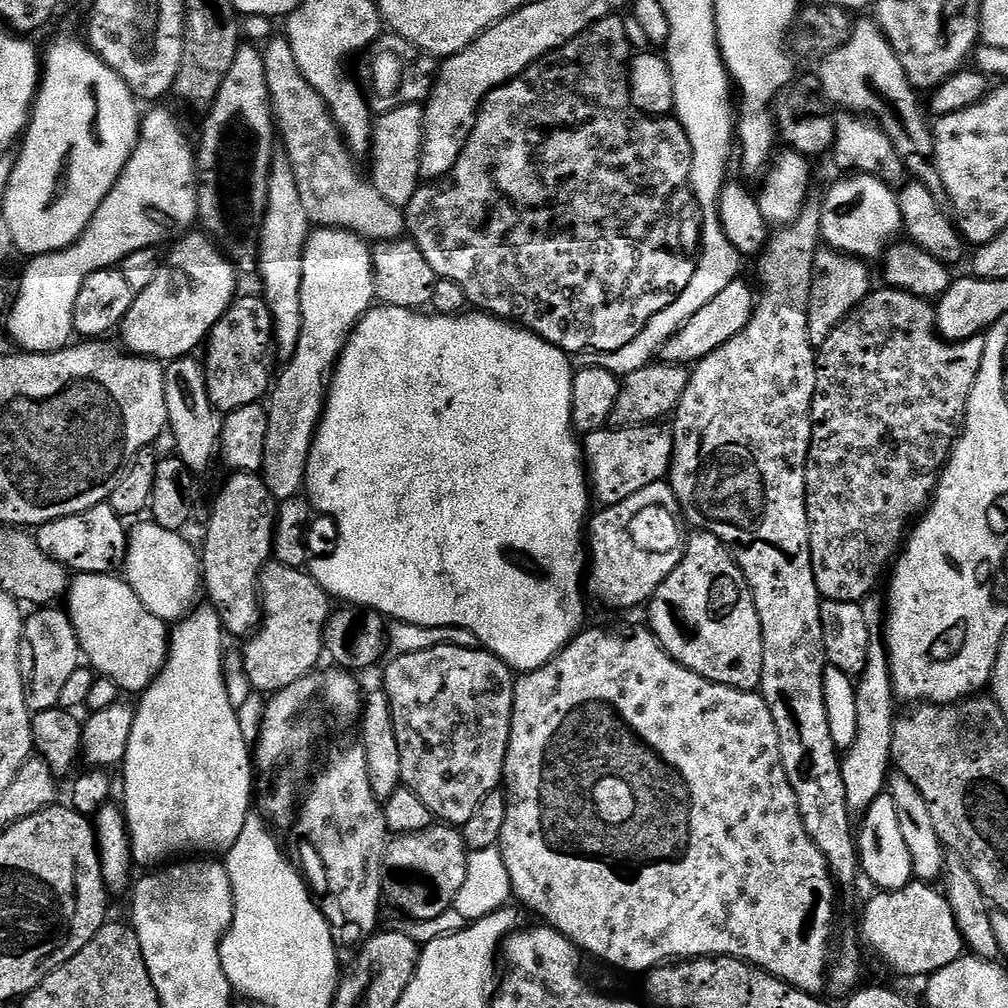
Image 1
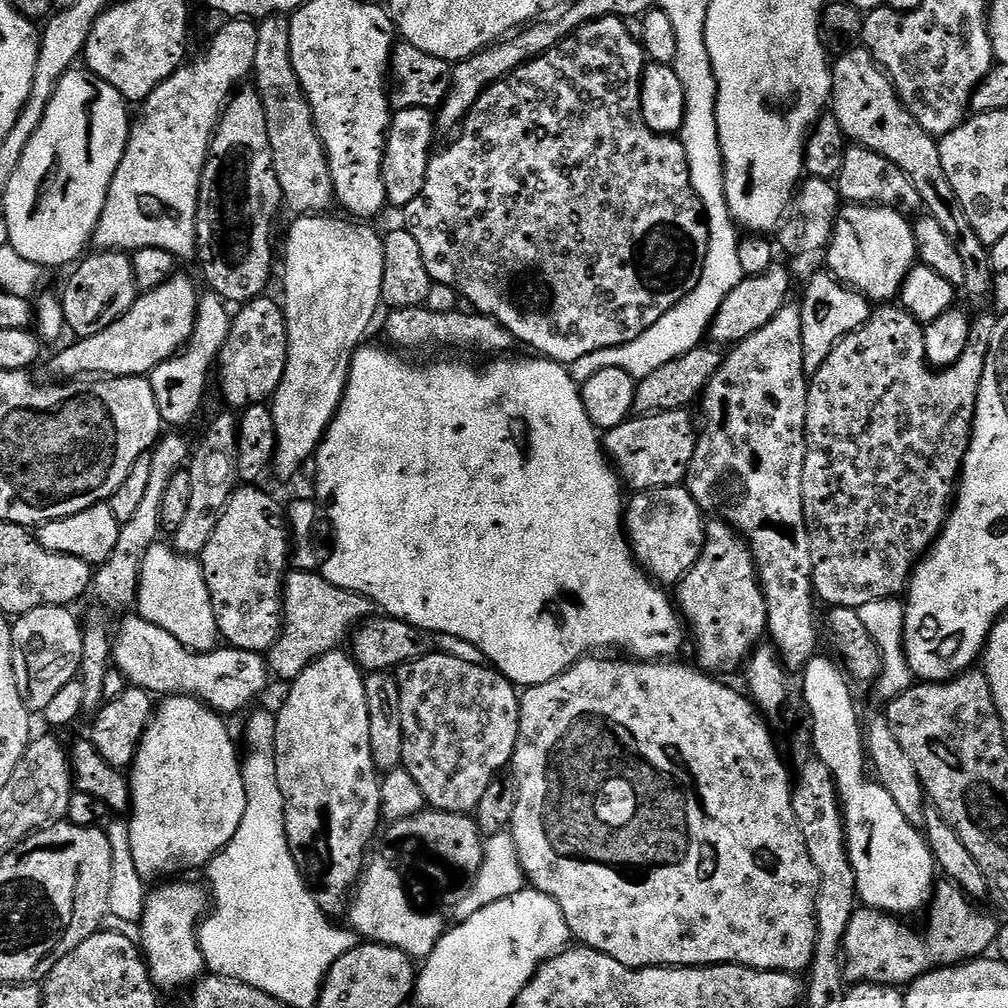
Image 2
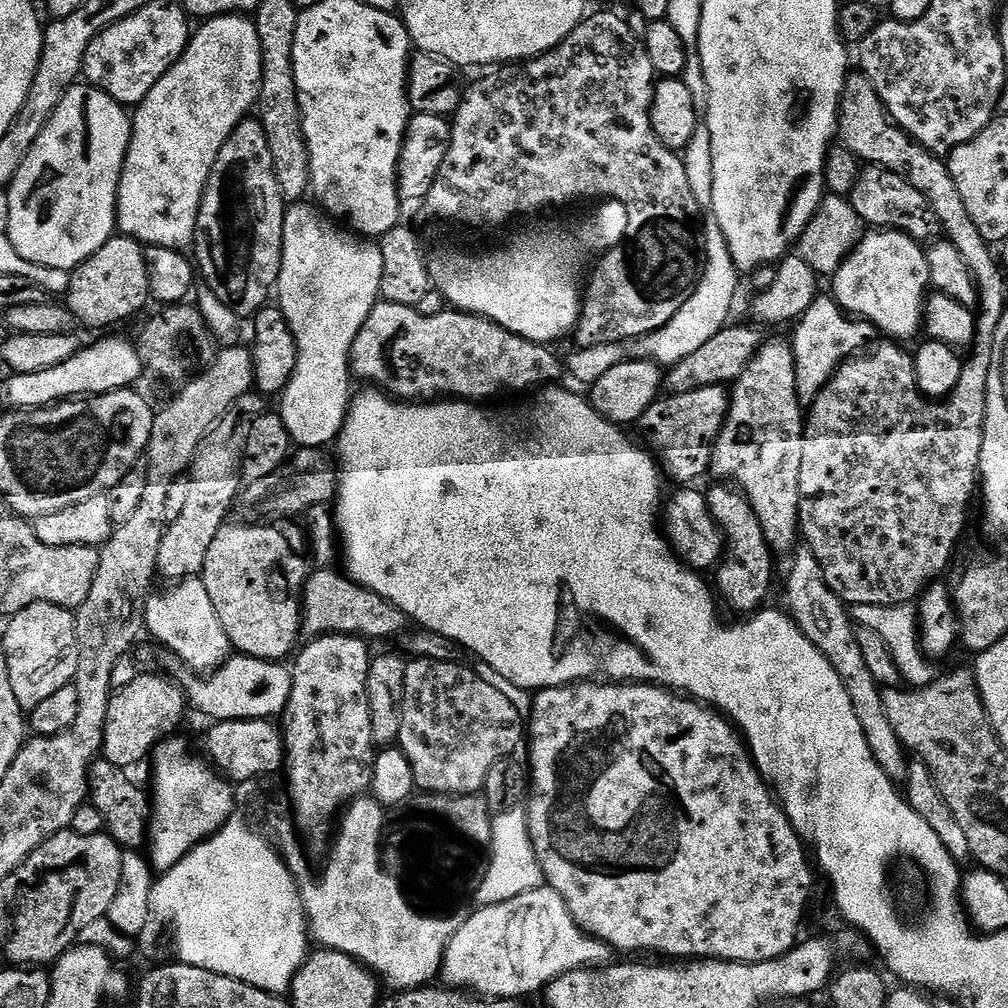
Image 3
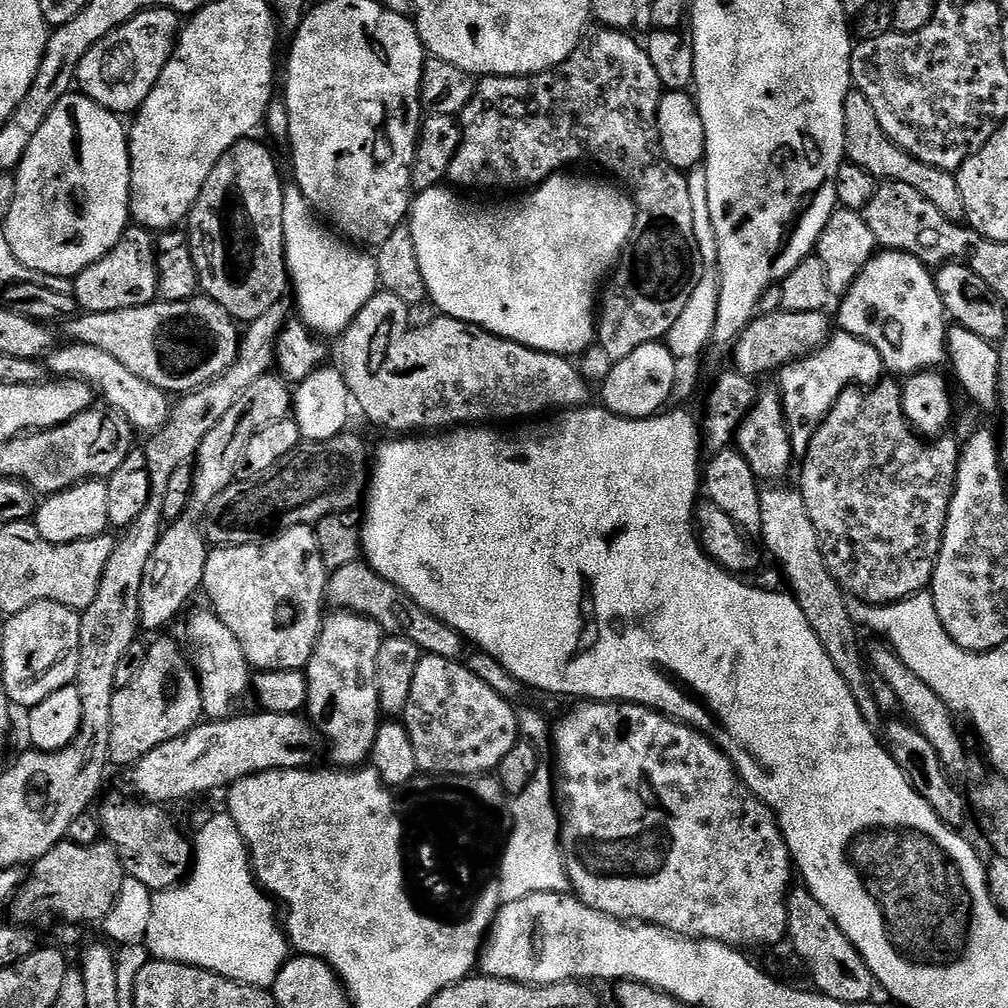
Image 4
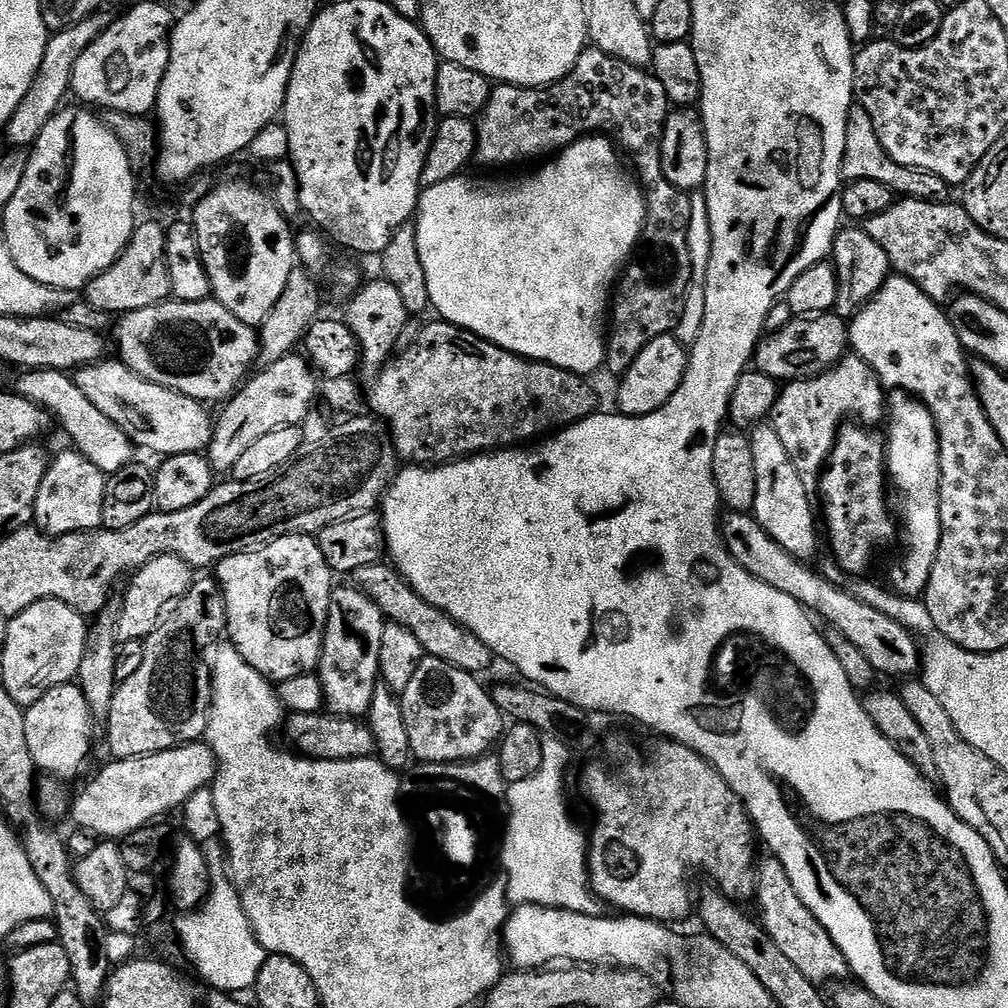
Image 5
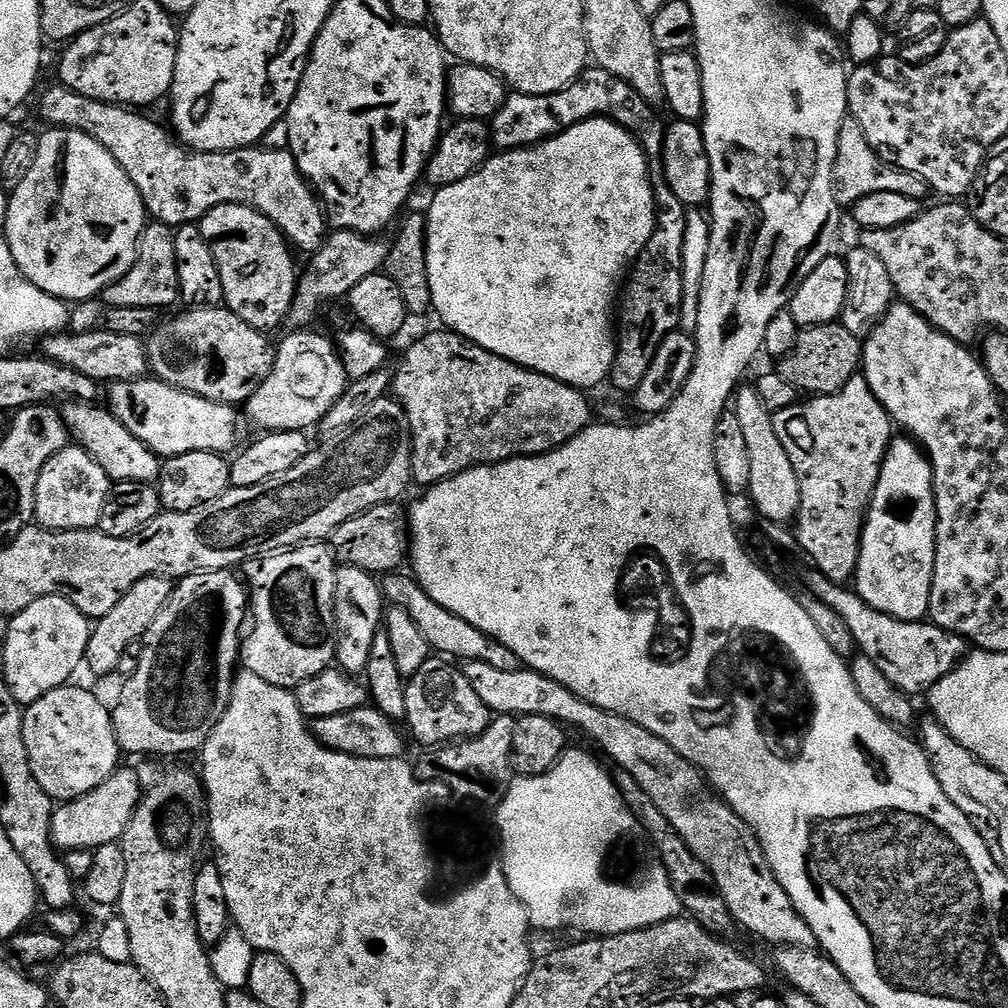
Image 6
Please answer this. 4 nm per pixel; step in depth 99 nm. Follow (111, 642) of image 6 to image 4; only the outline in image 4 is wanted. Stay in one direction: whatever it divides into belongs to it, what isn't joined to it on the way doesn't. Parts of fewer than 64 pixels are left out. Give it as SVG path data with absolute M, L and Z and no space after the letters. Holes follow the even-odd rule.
M192 514L171 521L170 526L161 531L158 546L154 546L154 554L150 554L146 562L146 574L142 574L142 588L138 594L140 627L145 633L164 630L159 628L166 627L191 602L192 595L201 591L209 551L201 525Z

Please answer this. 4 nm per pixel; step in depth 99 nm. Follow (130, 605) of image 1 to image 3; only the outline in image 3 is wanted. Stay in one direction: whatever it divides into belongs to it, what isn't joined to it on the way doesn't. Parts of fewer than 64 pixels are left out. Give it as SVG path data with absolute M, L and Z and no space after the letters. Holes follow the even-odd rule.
M171 654L165 657L163 671L184 689L187 703L191 707L193 704L202 715L209 716L209 721L272 720L283 714L290 702L292 670L283 663L232 654L215 672L197 674L178 657Z

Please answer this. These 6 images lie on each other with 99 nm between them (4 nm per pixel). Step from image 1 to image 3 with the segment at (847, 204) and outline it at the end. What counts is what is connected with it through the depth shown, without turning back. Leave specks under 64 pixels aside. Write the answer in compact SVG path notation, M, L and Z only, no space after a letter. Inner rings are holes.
M892 228L868 230L852 253L830 277L830 295L850 316L870 321L877 333L896 342L908 342L922 332L924 301L930 292L928 253L921 241Z

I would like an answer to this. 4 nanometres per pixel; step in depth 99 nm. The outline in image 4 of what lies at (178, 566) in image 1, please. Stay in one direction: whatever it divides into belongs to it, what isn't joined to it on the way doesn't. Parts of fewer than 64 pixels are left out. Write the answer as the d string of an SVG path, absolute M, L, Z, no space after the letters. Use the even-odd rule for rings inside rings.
M211 610L196 612L189 618L188 640L192 643L190 656L200 684L204 716L209 721L227 720L233 715L232 707L235 706L236 699L250 688L250 665L242 654L242 646L238 646L238 638L234 638L234 634L226 630L224 623Z

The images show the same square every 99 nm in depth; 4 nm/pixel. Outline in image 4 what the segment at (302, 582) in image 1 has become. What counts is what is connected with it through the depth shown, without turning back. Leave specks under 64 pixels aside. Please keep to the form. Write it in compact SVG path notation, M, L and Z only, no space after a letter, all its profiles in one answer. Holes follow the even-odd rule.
M363 559L350 562L350 566L342 566L342 570L330 573L326 600L331 607L333 604L333 609L368 617L380 627L381 633L414 642L414 646L418 646L421 653L441 656L447 660L460 660L465 655L466 641L459 632L419 608L398 586L379 576Z

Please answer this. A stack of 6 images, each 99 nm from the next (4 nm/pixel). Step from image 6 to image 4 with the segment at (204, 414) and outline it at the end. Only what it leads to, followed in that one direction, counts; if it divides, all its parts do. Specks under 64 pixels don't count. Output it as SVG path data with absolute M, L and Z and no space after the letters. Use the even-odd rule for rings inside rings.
M75 342L65 343L65 348L53 347L46 356L46 368L53 377L66 380L81 380L95 390L109 404L113 413L124 416L137 433L159 432L170 419L170 396L158 386L147 384L138 374L126 370L118 358L98 350L98 346L86 346ZM100 391L100 392L99 392ZM169 400L169 404L168 404ZM112 407L112 408L111 408Z

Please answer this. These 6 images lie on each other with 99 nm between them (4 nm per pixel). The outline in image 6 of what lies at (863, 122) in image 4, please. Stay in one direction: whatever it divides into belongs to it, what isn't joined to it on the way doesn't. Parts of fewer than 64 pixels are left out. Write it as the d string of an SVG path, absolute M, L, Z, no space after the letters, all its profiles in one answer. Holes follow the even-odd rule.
M851 118L844 120L842 130L838 130L838 154L832 167L832 181L836 184L836 199L844 206L854 205L866 198L866 194L879 194L881 190L894 190L894 194L906 194L919 201L923 201L924 195L930 192L928 183L922 178L900 168L885 166L870 142L866 142L862 126Z

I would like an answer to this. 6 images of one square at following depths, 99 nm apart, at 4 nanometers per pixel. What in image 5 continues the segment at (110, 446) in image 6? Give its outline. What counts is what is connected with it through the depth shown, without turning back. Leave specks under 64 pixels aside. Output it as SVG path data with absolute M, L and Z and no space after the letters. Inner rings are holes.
M34 368L21 371L19 374L21 376L14 385L16 395L44 409L55 423L57 420L61 430L72 439L71 447L90 462L94 462L98 470L111 474L133 463L132 439L117 424L110 422L110 418L106 418L106 414L102 414L102 410L98 410L98 406L94 406L94 402L90 402L86 394L82 394L75 379L67 371Z

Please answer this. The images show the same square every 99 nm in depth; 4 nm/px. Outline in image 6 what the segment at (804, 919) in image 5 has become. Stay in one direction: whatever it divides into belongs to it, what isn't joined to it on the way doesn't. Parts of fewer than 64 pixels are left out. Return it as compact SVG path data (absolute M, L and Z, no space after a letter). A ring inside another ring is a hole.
M466 660L463 661L462 671L466 682L470 682L470 686L474 686L478 698L482 698L482 702L486 702L486 706L496 716L519 718L526 715L541 715L542 718L555 720L561 726L567 726L569 729L571 729L570 727L577 728L578 731L585 732L613 760L613 765L617 769L629 773L634 781L638 782L638 786L642 786L642 790L646 790L646 794L650 794L654 806L658 806L658 810L662 810L662 814L666 814L670 826L674 826L674 830L682 838L682 842L686 842L690 851L708 867L716 891L726 902L733 921L739 927L741 924L750 935L765 940L766 943L772 944L771 946L817 947L814 930L810 930L810 926L806 926L802 914L798 914L794 902L790 902L790 894L786 894L786 890L782 890L782 882L778 882L756 833L731 806L724 803L719 795L713 794L711 791L704 792L706 780L700 769L695 768L686 758L682 758L682 754L678 754L666 742L662 742L662 738L658 738L658 734L650 734L650 730L638 726L638 722L630 722L630 718L610 714L606 710L578 698L578 694L566 690L566 686L562 686L562 682L554 682L554 678L546 678L532 668L522 666L518 670L498 670L495 666L486 666L486 662Z

